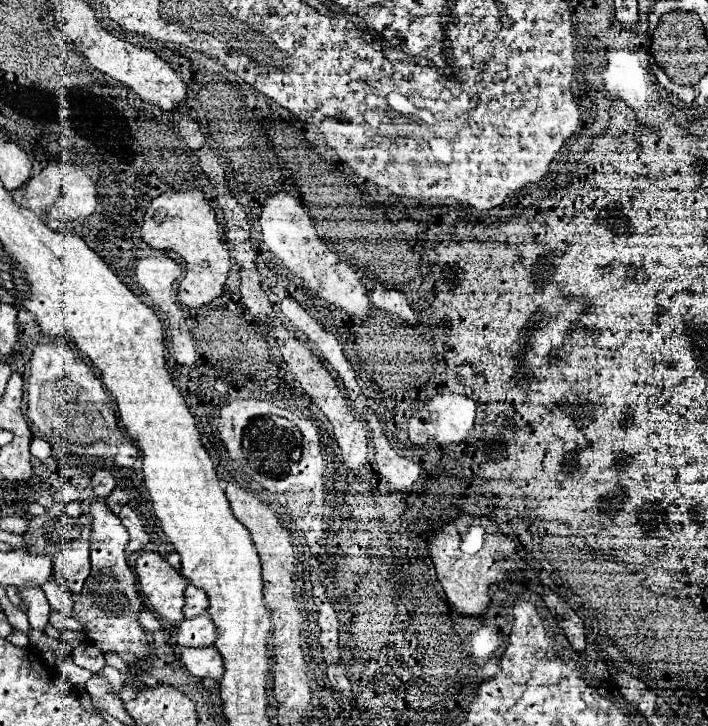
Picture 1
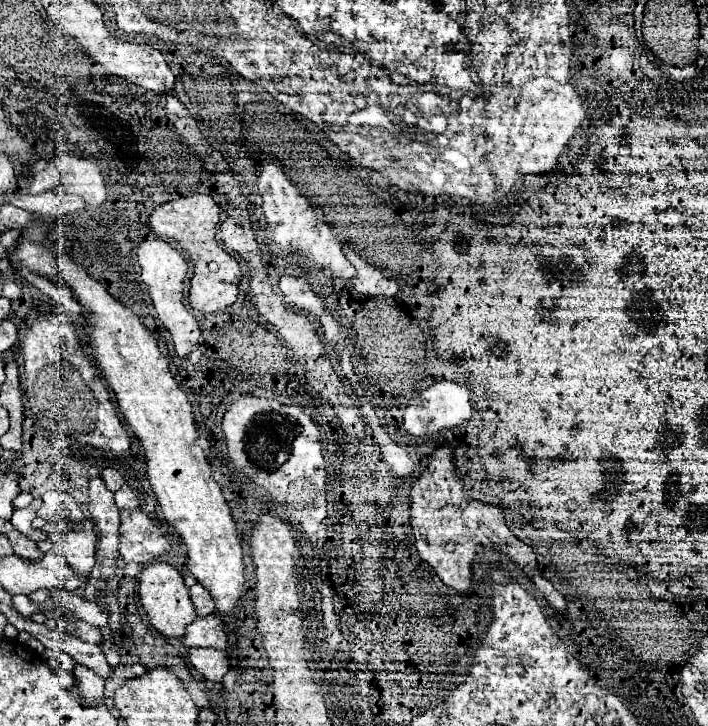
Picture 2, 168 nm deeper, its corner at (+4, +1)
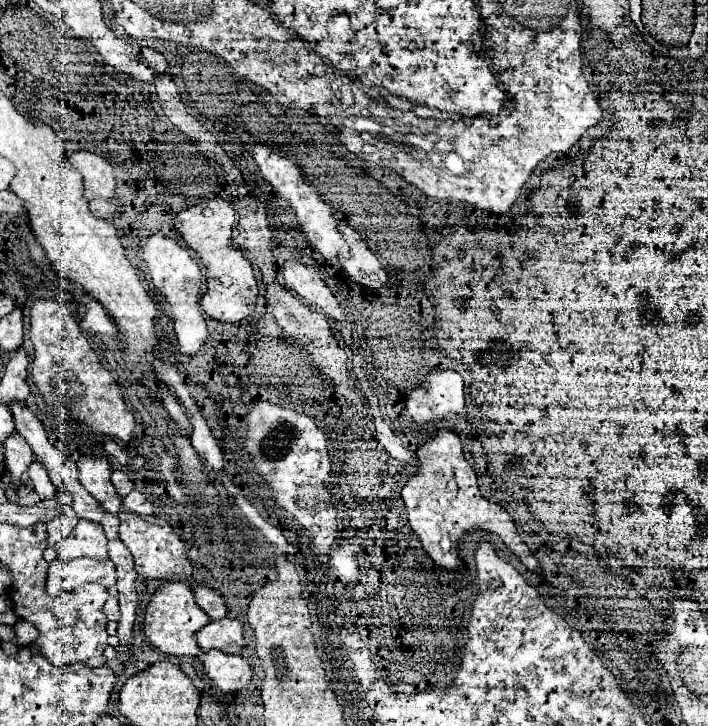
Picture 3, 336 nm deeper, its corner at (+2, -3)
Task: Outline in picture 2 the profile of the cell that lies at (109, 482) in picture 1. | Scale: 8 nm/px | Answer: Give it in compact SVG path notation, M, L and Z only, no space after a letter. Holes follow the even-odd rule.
M105 468L103 472L101 472L101 478L103 478L103 482L105 482L105 486L111 490L111 492L117 492L121 486L123 486L123 476L115 470L115 468Z

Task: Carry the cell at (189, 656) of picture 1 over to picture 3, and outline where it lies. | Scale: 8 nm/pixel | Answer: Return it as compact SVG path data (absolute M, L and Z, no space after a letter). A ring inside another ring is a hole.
M209 650L205 654L205 672L213 684L223 692L237 692L251 684L253 670L243 656L223 654L219 650Z

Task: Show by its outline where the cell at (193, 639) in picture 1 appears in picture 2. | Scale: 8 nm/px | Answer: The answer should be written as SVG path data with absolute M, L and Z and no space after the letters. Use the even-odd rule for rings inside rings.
M215 614L197 618L187 626L185 636L181 642L191 648L191 646L205 646L205 648L219 648L225 650L227 646L227 636L223 632L223 624Z

